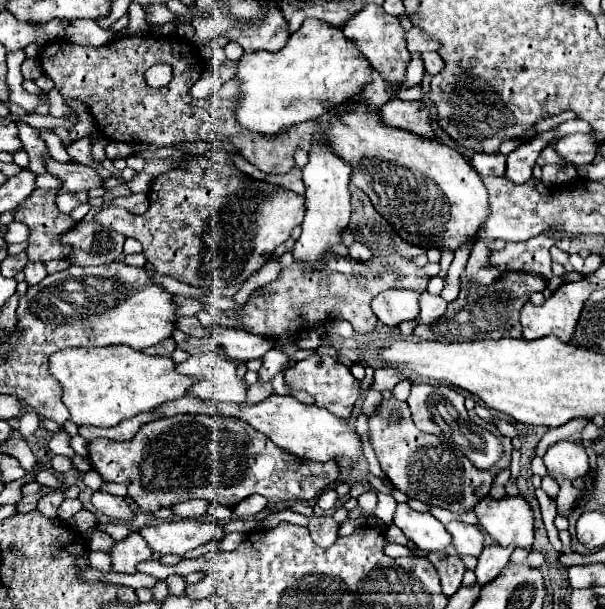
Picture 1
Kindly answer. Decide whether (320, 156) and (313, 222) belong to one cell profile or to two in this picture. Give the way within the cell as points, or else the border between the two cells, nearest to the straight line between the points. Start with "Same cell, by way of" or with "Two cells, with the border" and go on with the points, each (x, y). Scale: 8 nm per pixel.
Same cell, by way of (318, 189)

